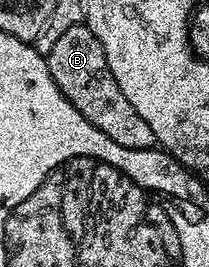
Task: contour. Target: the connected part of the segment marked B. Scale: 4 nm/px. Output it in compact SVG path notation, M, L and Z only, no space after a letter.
M87 24L70 27L70 31L64 32L50 47L46 54L50 75L54 83L58 83L58 91L70 99L73 107L79 111L86 120L102 135L110 135L114 143L122 143L122 147L131 149L151 149L156 145L154 131L146 124L146 119L130 107L130 99L122 95L122 87L118 87L118 79L110 71L110 63L106 63L106 51L102 51L102 43L90 31Z

